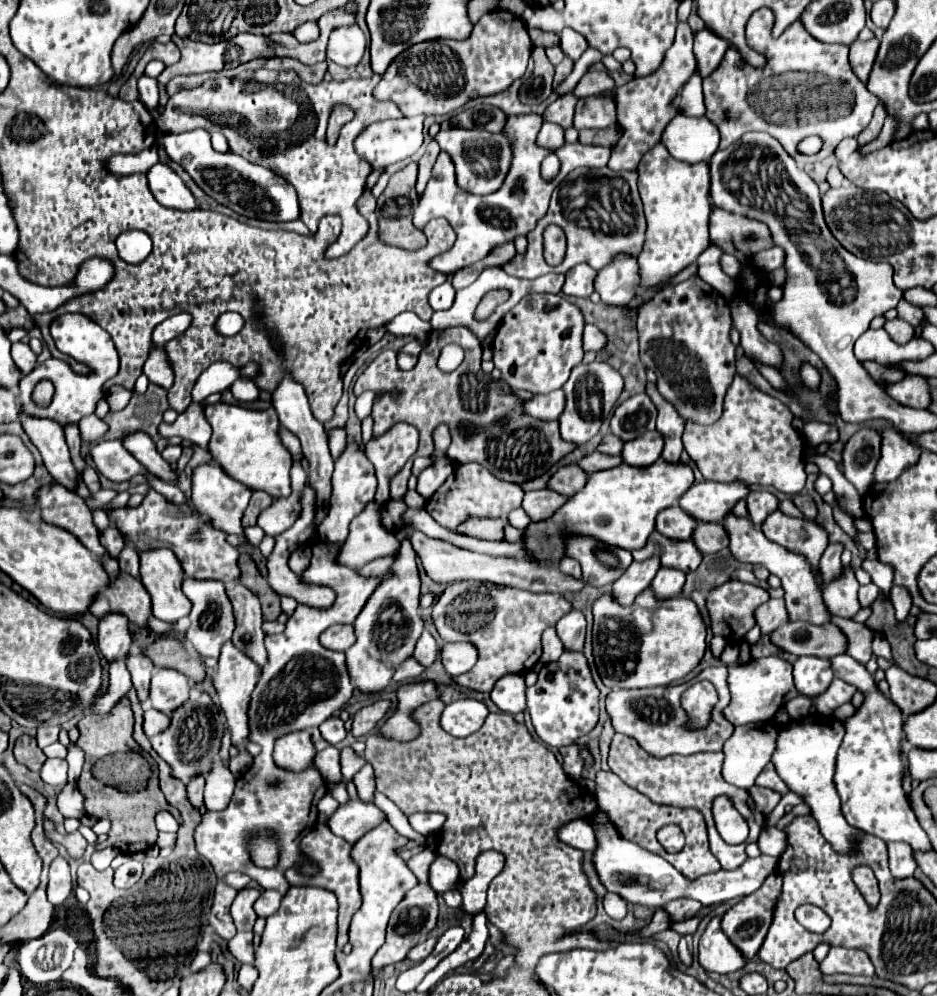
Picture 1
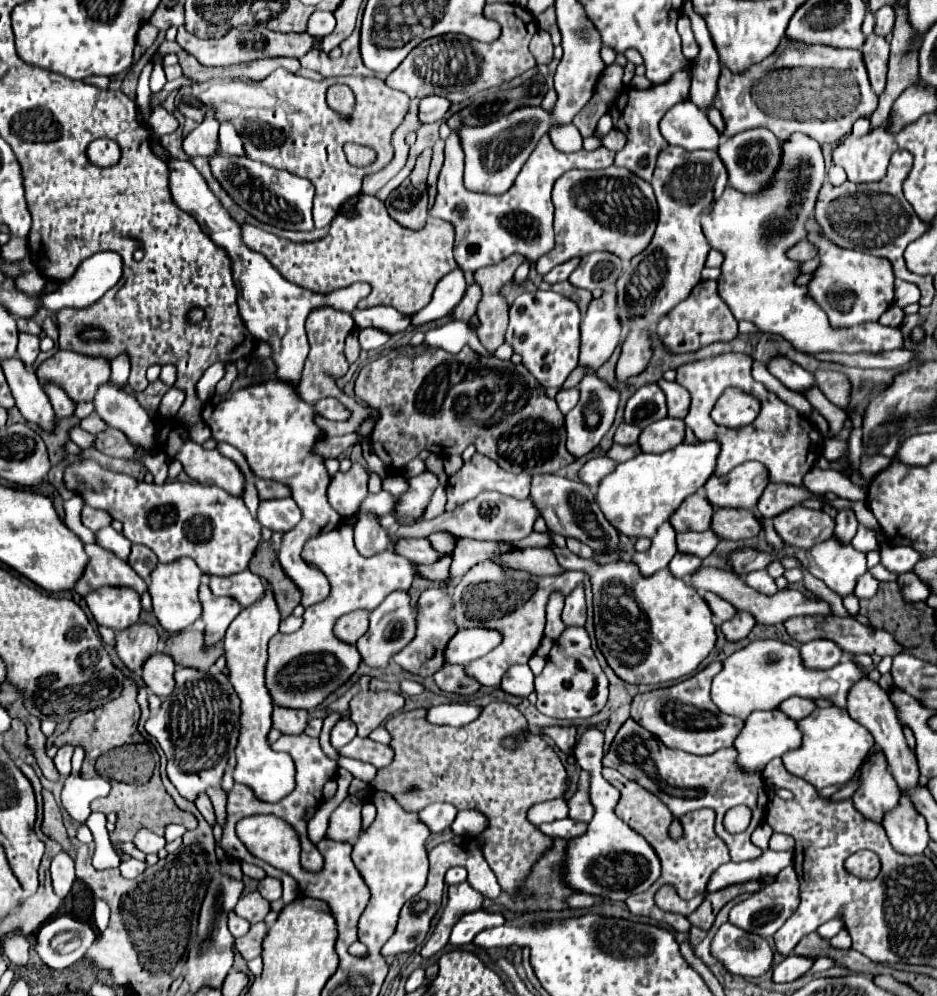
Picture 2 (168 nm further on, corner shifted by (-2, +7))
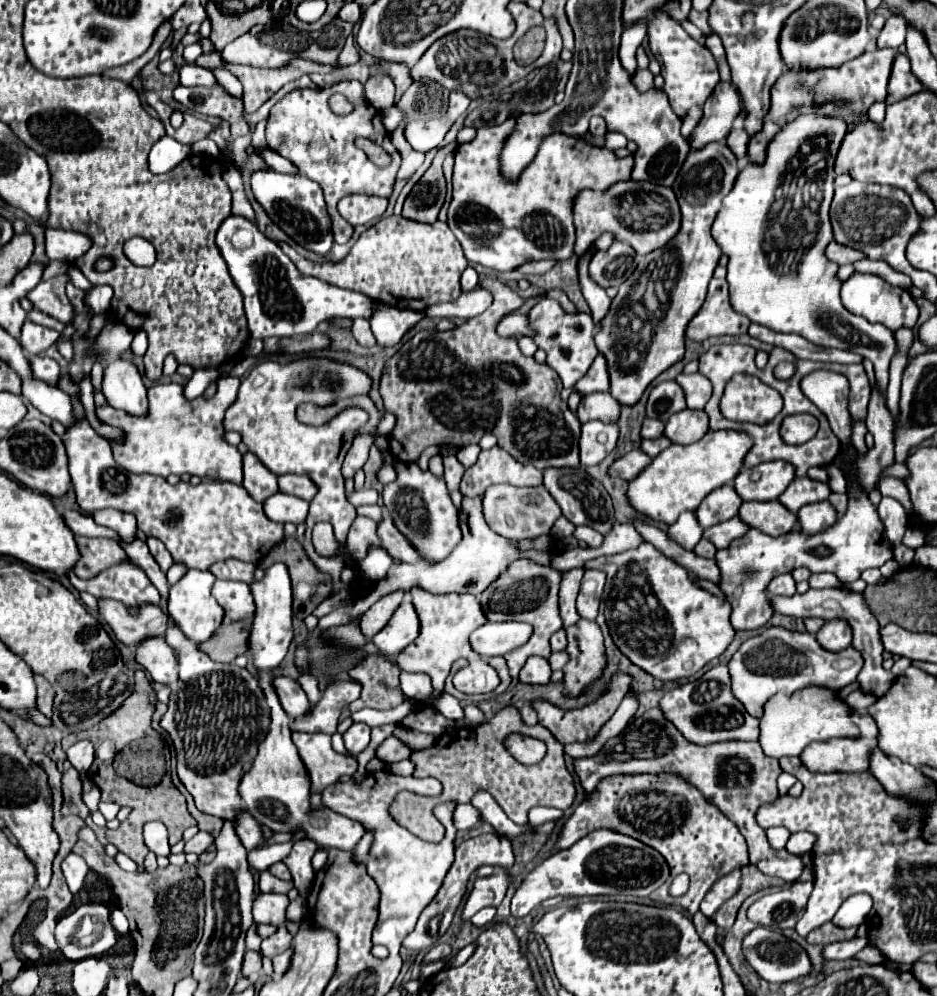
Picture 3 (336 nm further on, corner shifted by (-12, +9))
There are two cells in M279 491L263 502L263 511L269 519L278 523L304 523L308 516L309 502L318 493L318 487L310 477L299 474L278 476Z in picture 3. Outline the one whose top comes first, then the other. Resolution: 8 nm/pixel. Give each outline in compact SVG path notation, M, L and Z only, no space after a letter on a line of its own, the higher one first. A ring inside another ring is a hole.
M282 474L278 476L278 486L282 493L311 502L318 493L318 487L310 477L299 474Z
M277 491L263 502L263 511L269 519L278 523L304 523L308 516L309 502Z

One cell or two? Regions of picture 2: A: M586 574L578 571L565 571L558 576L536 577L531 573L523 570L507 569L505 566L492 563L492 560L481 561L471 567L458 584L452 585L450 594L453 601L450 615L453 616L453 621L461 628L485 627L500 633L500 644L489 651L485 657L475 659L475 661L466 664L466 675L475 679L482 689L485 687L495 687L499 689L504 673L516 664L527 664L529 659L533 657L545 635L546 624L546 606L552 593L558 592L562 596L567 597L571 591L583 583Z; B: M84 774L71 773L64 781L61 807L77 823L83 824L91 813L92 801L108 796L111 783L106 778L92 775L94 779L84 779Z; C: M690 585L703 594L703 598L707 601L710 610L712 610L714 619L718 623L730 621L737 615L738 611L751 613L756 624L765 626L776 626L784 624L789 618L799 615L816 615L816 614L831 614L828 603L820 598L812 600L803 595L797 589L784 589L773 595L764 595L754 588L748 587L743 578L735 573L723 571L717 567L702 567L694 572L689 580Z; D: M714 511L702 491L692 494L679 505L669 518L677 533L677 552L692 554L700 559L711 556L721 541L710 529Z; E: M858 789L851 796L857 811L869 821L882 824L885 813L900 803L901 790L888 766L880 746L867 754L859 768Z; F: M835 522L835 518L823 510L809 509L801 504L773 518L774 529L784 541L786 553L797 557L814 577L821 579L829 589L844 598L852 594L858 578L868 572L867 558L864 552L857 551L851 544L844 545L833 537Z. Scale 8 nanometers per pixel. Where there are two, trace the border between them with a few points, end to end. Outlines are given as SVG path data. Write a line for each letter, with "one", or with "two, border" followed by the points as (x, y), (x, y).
A: one
B: one
C: two, border (702, 593), (704, 591), (714, 592), (728, 600), (738, 610)
D: two, border (709, 529), (680, 531), (677, 534)
E: one
F: two, border (832, 537), (807, 549), (796, 548), (790, 544), (785, 545)

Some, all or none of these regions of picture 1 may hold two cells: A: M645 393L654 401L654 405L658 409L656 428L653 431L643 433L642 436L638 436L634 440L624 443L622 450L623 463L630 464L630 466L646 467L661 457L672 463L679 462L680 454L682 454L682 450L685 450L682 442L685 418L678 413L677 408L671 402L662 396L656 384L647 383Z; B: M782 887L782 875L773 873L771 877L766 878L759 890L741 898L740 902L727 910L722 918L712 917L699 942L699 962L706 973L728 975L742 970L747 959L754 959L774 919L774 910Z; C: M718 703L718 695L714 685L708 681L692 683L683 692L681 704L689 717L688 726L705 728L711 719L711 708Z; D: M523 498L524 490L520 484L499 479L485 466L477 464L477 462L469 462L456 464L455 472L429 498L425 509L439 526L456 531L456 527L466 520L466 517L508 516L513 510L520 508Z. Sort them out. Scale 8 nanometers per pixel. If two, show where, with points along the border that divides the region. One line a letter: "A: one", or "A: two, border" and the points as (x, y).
A: two, border (654, 429), (664, 438), (664, 448), (660, 454), (661, 456)
B: two, border (721, 918), (721, 930), (747, 958)
C: one
D: one

